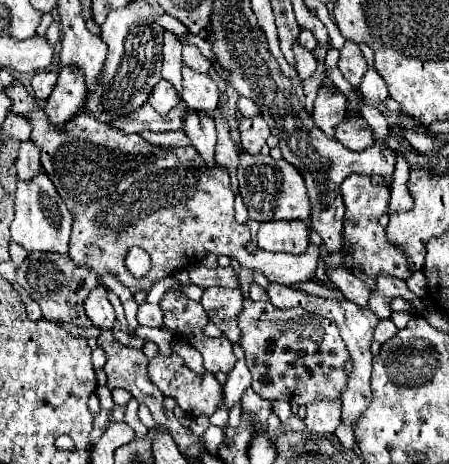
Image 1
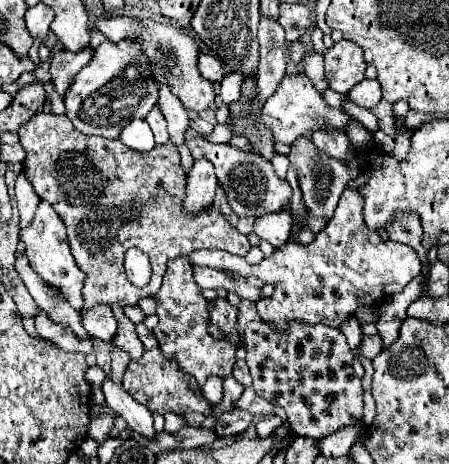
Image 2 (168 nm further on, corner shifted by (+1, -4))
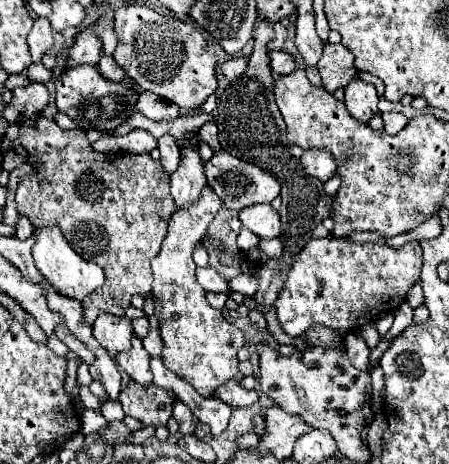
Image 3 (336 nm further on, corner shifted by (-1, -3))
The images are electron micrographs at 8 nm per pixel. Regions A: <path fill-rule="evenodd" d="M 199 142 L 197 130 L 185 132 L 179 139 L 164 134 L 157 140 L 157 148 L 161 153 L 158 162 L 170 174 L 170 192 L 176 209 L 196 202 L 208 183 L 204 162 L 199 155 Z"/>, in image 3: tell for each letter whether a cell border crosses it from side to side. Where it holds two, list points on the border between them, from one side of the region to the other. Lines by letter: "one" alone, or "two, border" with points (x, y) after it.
A: two, border (177, 139), (179, 161), (176, 170), (170, 174)

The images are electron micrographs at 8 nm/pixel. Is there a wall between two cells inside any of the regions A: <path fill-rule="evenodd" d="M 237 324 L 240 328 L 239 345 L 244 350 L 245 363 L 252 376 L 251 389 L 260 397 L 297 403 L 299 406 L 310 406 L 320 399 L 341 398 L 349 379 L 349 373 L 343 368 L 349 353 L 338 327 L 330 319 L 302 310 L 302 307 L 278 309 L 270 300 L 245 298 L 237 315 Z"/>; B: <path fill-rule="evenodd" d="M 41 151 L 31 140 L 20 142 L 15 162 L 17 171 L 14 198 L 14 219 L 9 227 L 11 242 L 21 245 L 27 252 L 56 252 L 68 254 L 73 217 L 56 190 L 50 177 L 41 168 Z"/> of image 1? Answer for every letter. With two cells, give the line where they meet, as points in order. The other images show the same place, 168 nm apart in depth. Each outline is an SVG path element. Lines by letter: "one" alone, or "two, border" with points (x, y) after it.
A: one
B: two, border (40, 167), (28, 179), (17, 178)

